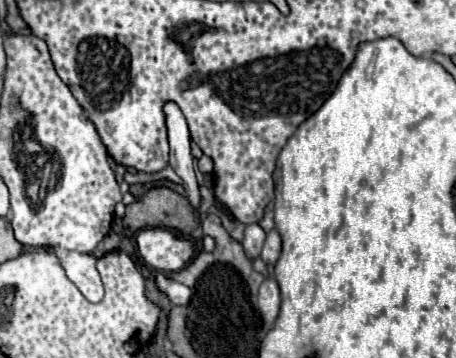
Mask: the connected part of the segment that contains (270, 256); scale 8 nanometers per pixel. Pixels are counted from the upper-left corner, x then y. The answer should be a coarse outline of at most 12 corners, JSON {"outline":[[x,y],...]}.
{"outline":[[266,234],[260,258],[264,264],[276,264],[280,256],[280,234]]}

